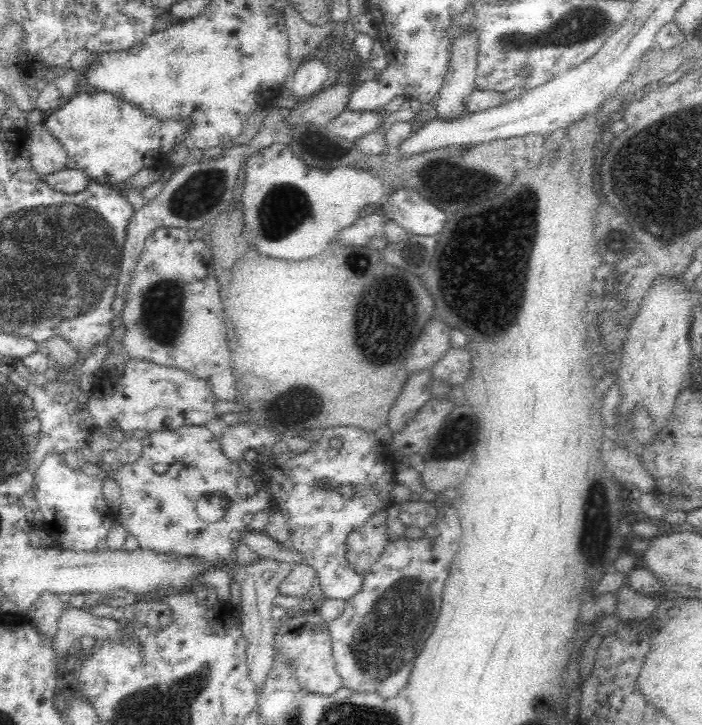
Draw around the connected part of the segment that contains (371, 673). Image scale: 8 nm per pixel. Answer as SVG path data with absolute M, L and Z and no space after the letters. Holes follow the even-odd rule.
M444 503L438 512L448 512L440 518L446 518L450 522L446 522L446 526L429 524L424 529L426 536L422 540L406 540L404 537L390 542L378 562L374 562L362 573L360 590L345 602L344 613L336 620L325 622L332 637L336 671L343 679L342 686L346 689L352 689L356 693L378 691L378 695L388 697L394 696L400 688L406 686L412 662L424 648L428 634L432 634L434 622L440 612L446 572L449 572L446 550L452 548L454 552L454 544L458 544L458 540L454 542L448 536L448 528L456 526L458 536L462 532L461 526L458 526L458 516L454 514L457 510L452 505ZM406 622L408 632L400 632Z

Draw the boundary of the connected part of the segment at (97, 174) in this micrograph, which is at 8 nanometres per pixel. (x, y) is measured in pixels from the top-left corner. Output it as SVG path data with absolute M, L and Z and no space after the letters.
M80 92L71 102L47 113L44 124L62 144L74 168L86 173L92 182L118 188L142 169L166 169L173 148L190 132L190 123L182 119L158 120L124 98L106 92Z

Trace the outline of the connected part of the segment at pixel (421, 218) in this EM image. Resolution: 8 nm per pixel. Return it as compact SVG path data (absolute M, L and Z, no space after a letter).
M403 188L392 191L392 194L379 209L387 220L392 220L408 234L434 236L444 230L446 216L440 210L425 200L419 191L413 188Z

